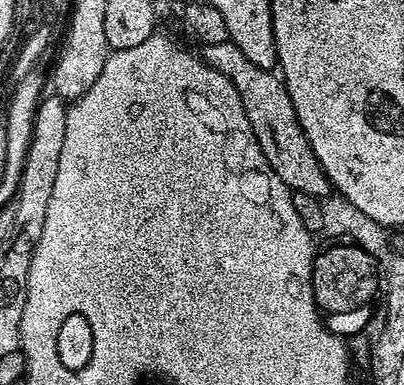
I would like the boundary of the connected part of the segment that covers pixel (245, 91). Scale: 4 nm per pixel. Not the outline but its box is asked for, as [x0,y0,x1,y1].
[201,40,329,200]

